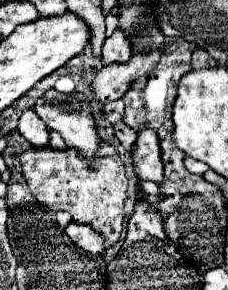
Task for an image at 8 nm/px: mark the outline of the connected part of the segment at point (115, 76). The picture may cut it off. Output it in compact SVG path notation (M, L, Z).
M165 43L161 47L155 47L153 51L147 51L145 55L143 53L131 55L131 59L127 63L105 65L91 83L95 97L101 103L121 99L133 81L137 81L141 75L145 75L157 67L163 49L165 49Z

